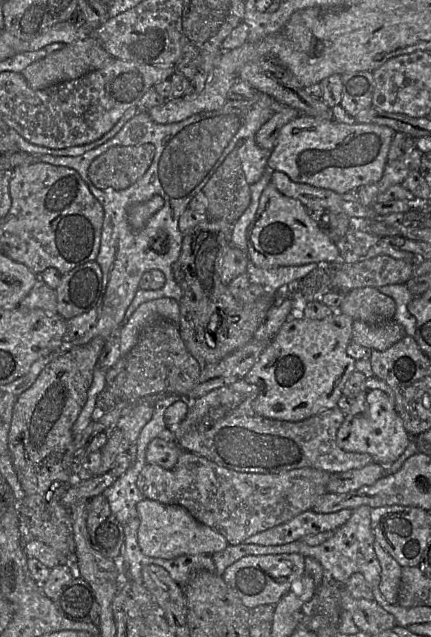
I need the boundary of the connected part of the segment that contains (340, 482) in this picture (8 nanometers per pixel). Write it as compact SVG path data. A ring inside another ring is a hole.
M371 463L359 469L331 474L326 486L327 493L348 493L364 486L373 485L386 475L386 468L378 463Z

